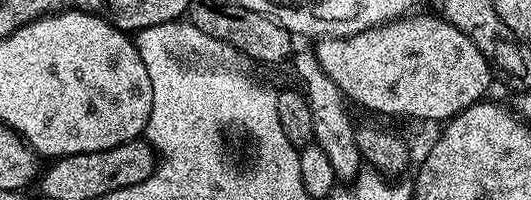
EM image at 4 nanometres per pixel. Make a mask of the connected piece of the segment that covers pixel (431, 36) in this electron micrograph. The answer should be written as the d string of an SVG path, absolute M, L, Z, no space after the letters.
M414 16L399 17L396 21L389 21L386 25L377 25L368 31L360 31L351 37L323 37L317 42L316 56L320 67L324 67L324 75L328 75L328 79L332 79L332 83L336 83L336 87L340 87L340 91L346 97L347 102L354 104L355 101L356 104L363 105L364 108L371 109L374 113L383 113L386 117L415 117L418 121L445 123L460 111L464 111L470 105L475 105L476 102L483 100L489 94L486 92L490 89L490 77L492 78L490 63L484 59L484 55L478 50L476 43L472 43L472 39L468 35L464 35L464 31L452 27L452 23L443 21L441 16Z

